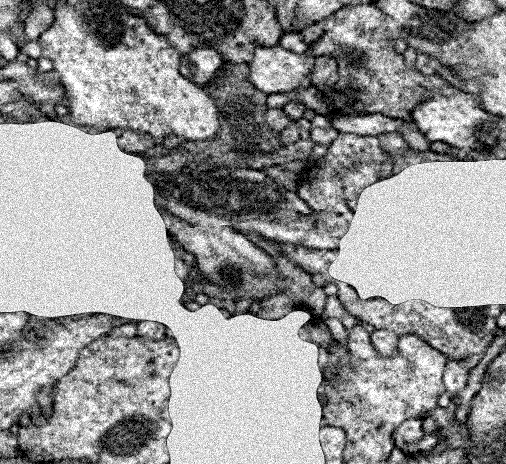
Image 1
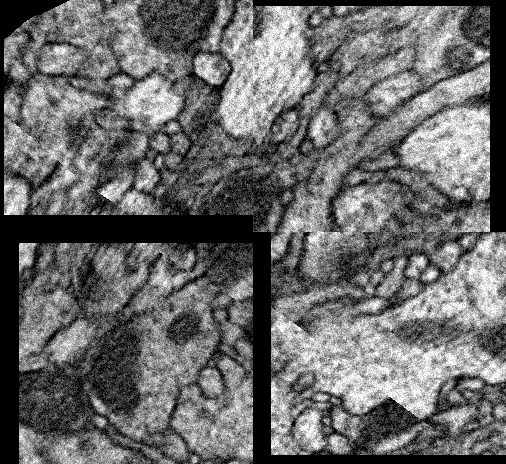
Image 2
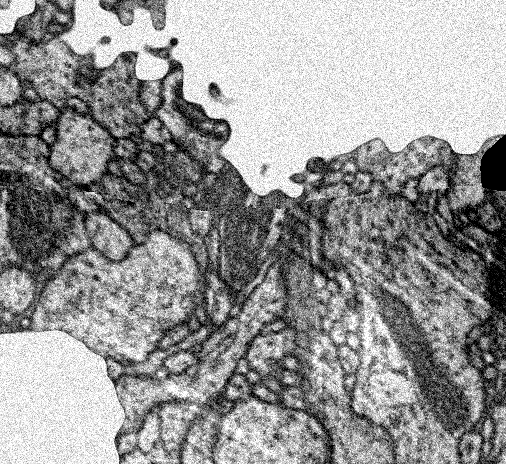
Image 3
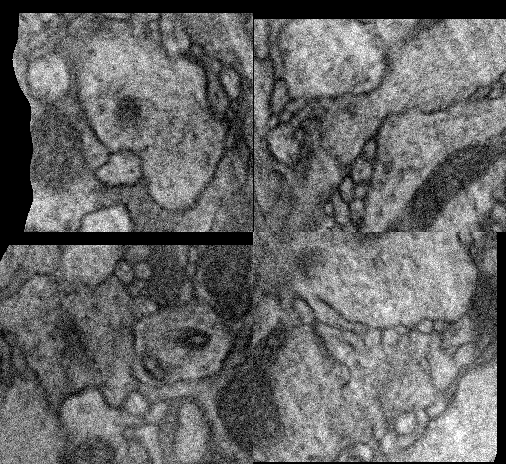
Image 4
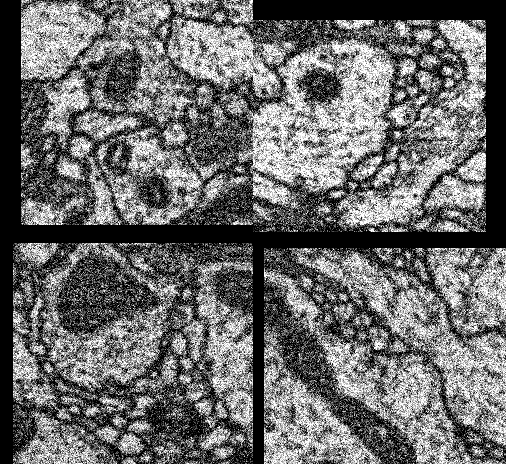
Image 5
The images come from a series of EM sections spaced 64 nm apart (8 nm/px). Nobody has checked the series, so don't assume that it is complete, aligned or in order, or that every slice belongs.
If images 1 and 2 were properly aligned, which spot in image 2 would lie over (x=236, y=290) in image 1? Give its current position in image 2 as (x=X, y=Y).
(x=353, y=279)

